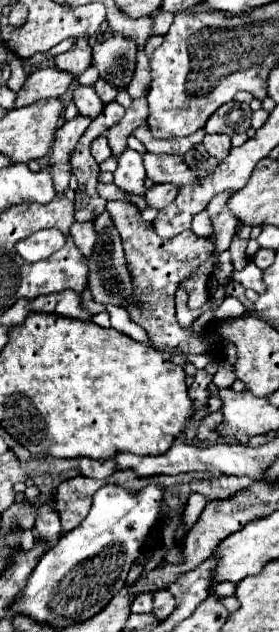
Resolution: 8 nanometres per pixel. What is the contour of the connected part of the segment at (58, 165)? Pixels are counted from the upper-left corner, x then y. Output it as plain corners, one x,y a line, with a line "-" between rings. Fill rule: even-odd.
78,115
72,121
66,121
58,131
56,131
56,139
52,145
52,155
48,159
50,169
54,169
54,189
56,193
64,193
64,189
68,187
70,181
70,165
68,159
76,149
78,139
82,137
82,133
86,131
86,117

